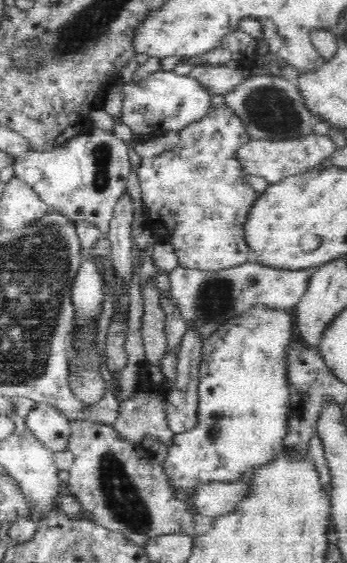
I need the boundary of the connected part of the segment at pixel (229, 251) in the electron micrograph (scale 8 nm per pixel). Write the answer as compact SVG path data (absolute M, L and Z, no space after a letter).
M222 104L214 110L210 109L202 120L178 132L178 136L180 140L173 150L142 159L138 168L138 184L145 215L144 228L154 231L158 242L172 243L179 265L184 268L214 272L246 263L249 244L246 242L245 224L259 193L244 181L245 175L233 152L250 139L249 134L244 131L244 125L238 117Z

